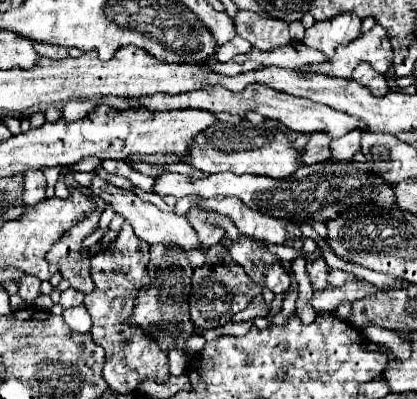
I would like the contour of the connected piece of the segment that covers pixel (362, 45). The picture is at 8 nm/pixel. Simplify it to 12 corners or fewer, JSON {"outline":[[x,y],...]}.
{"outline":[[374,26],[332,60],[300,68],[348,80],[368,62],[380,74],[392,66],[384,28]]}

